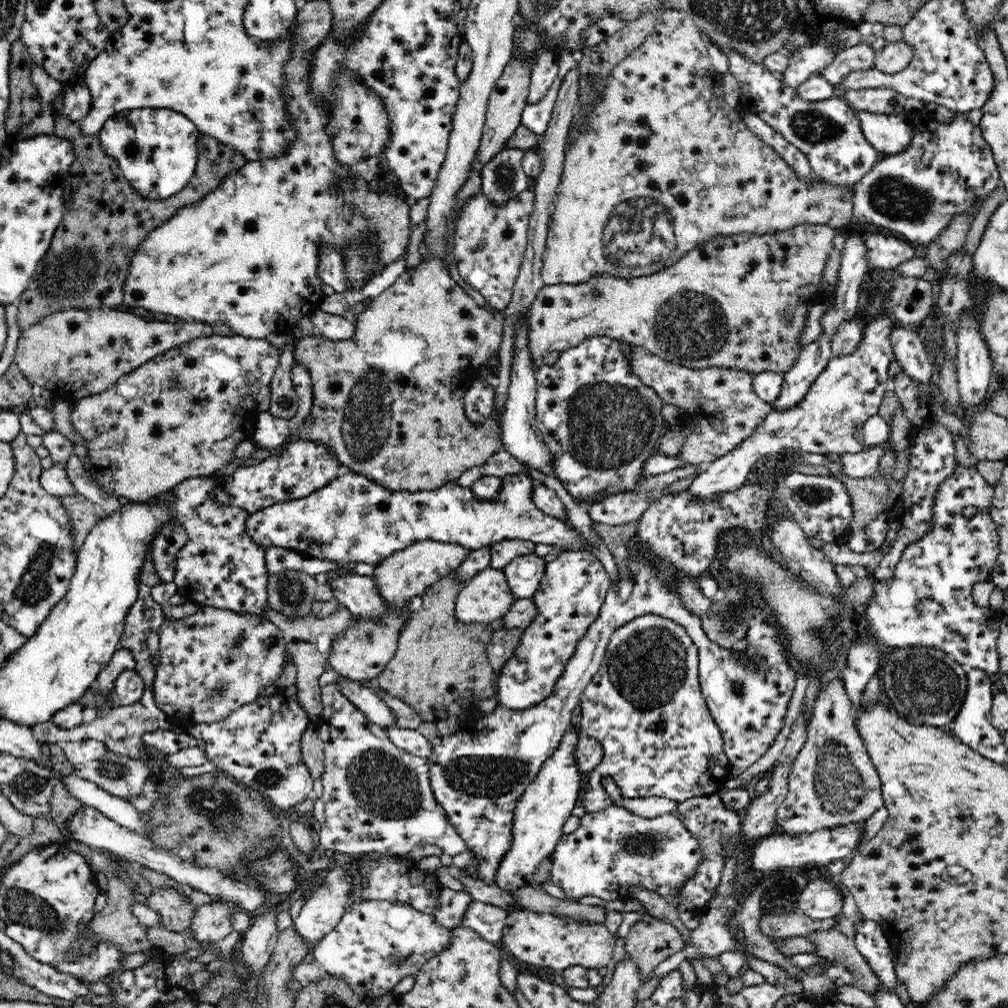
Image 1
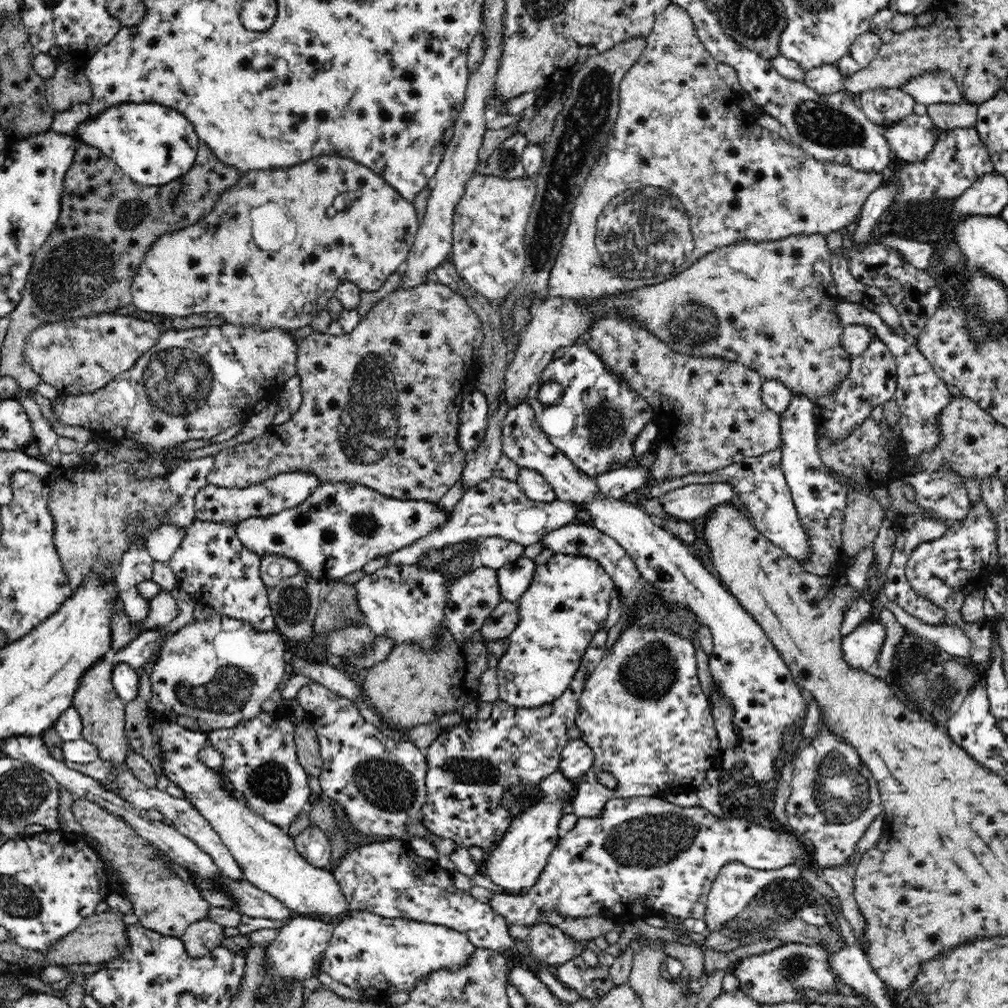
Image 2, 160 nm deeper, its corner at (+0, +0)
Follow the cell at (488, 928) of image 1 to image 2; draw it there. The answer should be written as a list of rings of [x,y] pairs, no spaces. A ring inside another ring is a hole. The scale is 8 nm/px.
[[[384,841],[356,846],[332,869],[332,873],[351,910],[368,910],[386,918],[410,918],[446,926],[466,934],[474,946],[500,954],[515,946],[501,914],[472,897],[470,891],[456,888],[452,872],[442,869],[436,859],[418,856],[409,843]]]

